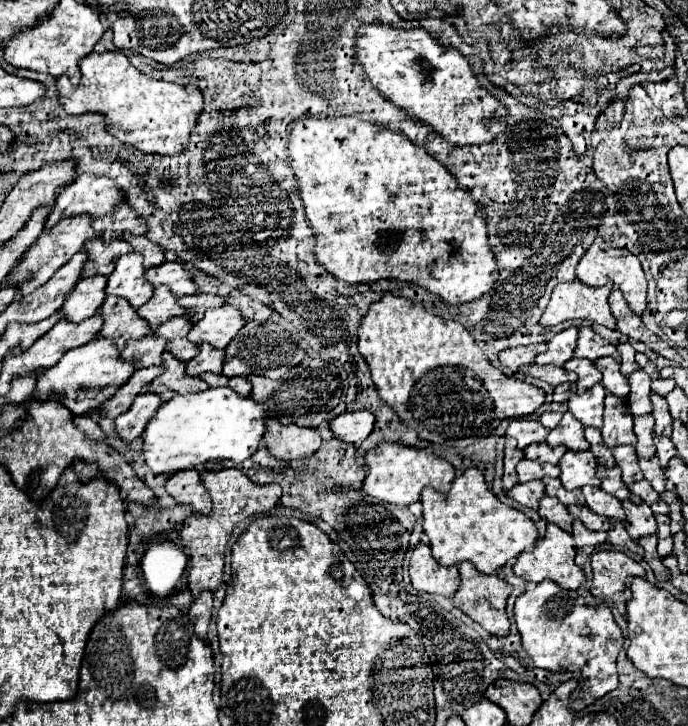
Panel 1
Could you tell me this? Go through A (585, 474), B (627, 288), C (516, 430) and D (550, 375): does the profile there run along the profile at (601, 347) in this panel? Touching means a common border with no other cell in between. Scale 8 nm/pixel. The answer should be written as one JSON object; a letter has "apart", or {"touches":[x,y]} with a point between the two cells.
{"A":"apart","B":"apart","C":"apart","D":"apart"}

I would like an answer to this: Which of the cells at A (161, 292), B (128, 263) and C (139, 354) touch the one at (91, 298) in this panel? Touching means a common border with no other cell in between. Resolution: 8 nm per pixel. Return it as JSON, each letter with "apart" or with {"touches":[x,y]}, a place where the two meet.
{"A":"apart","B":{"touches":[106,285]},"C":"apart"}

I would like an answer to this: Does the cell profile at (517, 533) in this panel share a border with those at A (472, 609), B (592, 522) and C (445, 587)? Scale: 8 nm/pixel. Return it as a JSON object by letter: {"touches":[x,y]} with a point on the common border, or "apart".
{"A":{"touches":[477,568]},"B":"apart","C":{"touches":[437,561]}}

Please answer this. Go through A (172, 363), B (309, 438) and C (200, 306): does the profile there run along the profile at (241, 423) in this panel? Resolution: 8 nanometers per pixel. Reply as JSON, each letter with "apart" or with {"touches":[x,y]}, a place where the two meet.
{"A":{"touches":[187,392]},"B":{"touches":[265,431]},"C":"apart"}

